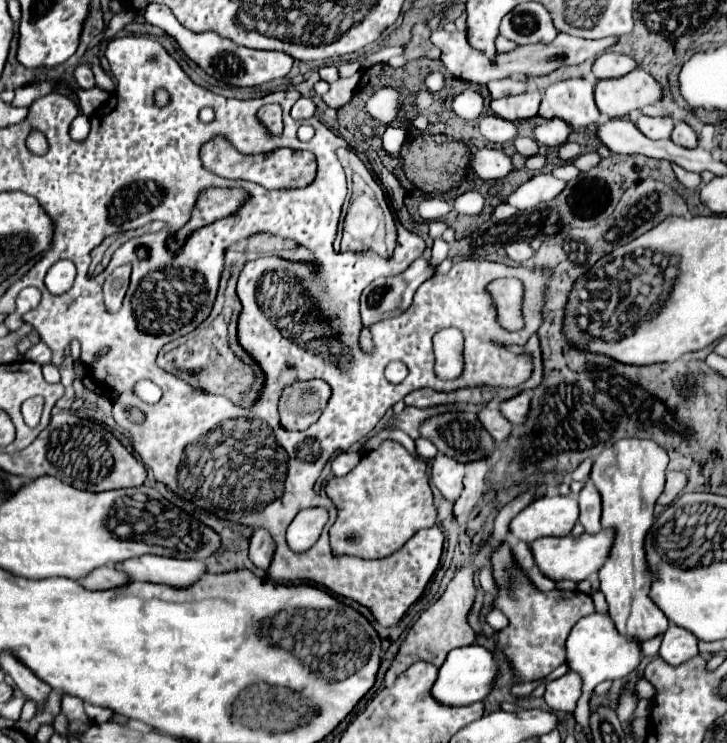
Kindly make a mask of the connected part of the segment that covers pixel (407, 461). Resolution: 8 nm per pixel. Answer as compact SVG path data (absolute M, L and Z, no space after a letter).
M384 441L376 451L364 453L348 475L328 481L326 493L338 509L338 519L330 529L330 547L334 555L354 555L360 559L388 557L418 529L436 523L426 463L414 459L414 455L396 441Z

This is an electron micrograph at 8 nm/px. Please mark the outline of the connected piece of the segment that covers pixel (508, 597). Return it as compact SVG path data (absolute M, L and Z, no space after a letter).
M504 543L492 553L494 579L498 583L496 609L504 611L510 625L502 629L496 639L500 649L510 657L516 679L534 681L550 675L558 665L566 661L566 637L578 619L594 613L594 601L582 591L538 591L516 565L510 545Z

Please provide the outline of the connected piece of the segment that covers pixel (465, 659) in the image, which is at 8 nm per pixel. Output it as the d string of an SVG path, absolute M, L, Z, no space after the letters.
M468 645L468 647L458 647L454 649L444 665L440 667L440 673L438 673L438 679L434 683L434 689L432 689L432 695L444 703L444 705L452 705L452 707L460 707L460 705L470 705L470 703L476 703L476 701L482 701L490 695L492 687L494 687L494 681L498 679L498 673L500 673L500 665L498 665L498 659L494 657L492 651L488 651L486 647L480 647L480 645Z

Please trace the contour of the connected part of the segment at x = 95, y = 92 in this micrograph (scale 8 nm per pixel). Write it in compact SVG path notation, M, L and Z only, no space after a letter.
M72 89L72 93L78 97L80 109L84 115L92 115L100 105L104 105L108 101L108 93L102 89Z

